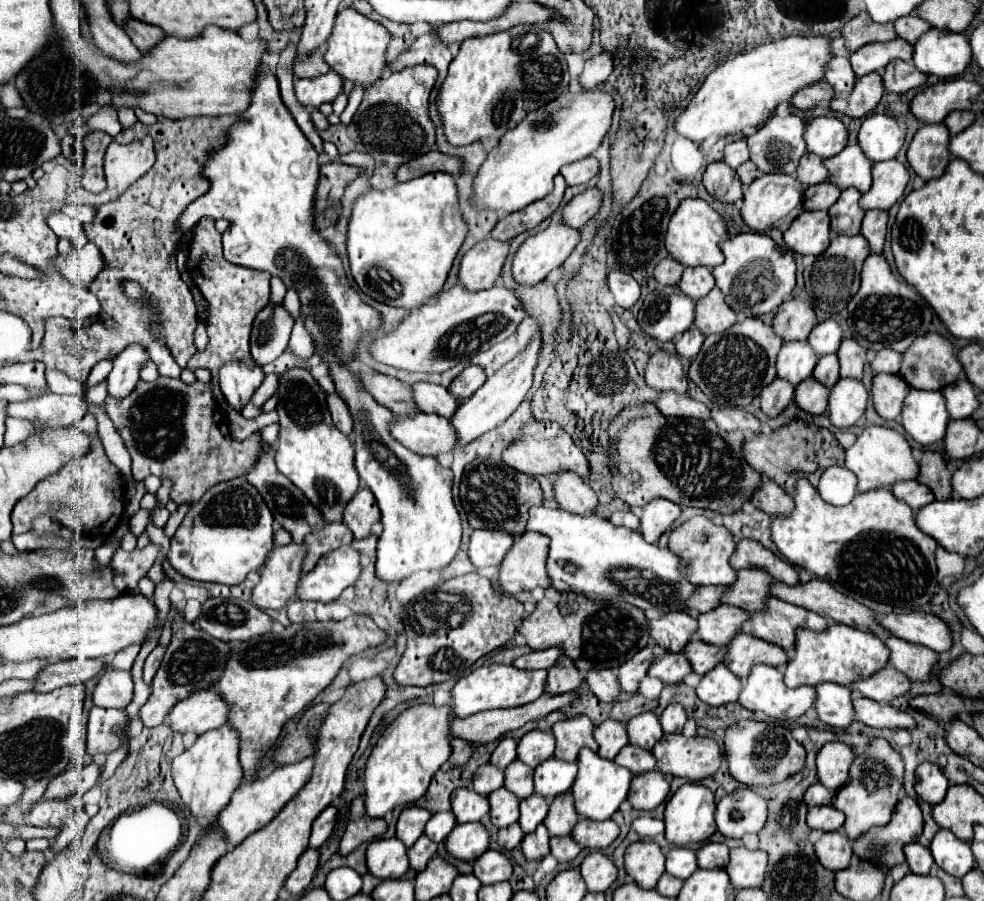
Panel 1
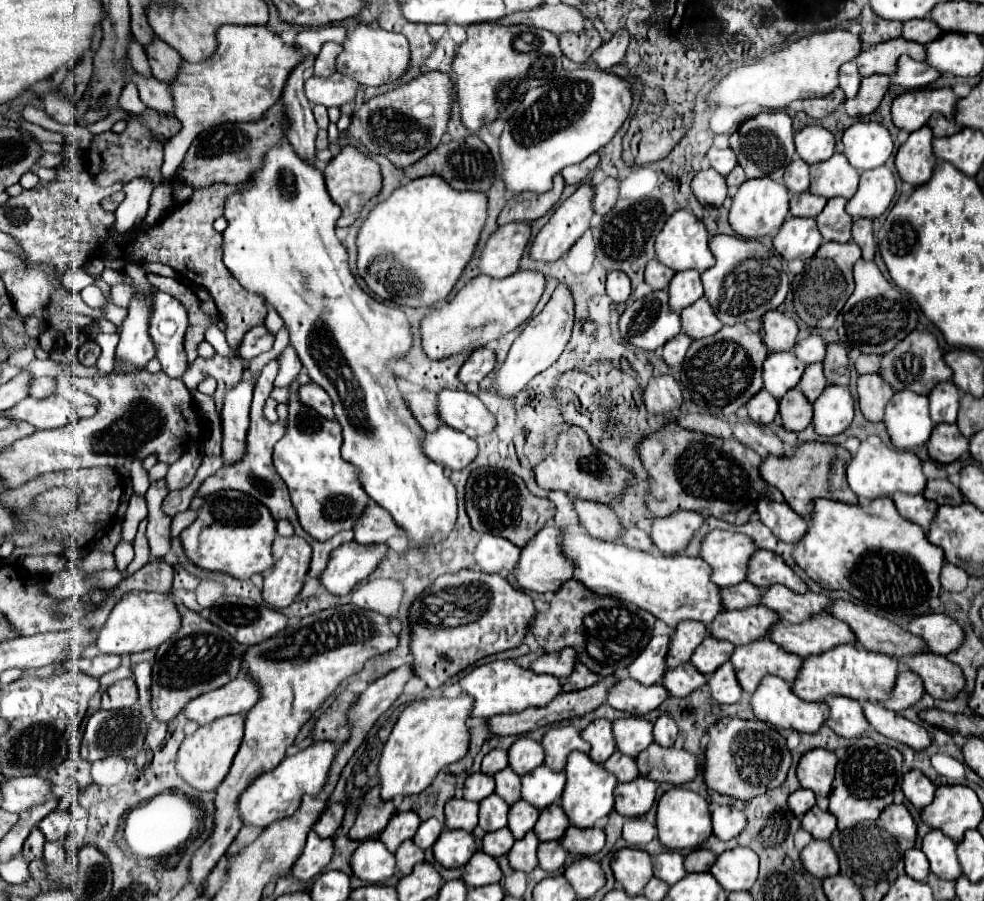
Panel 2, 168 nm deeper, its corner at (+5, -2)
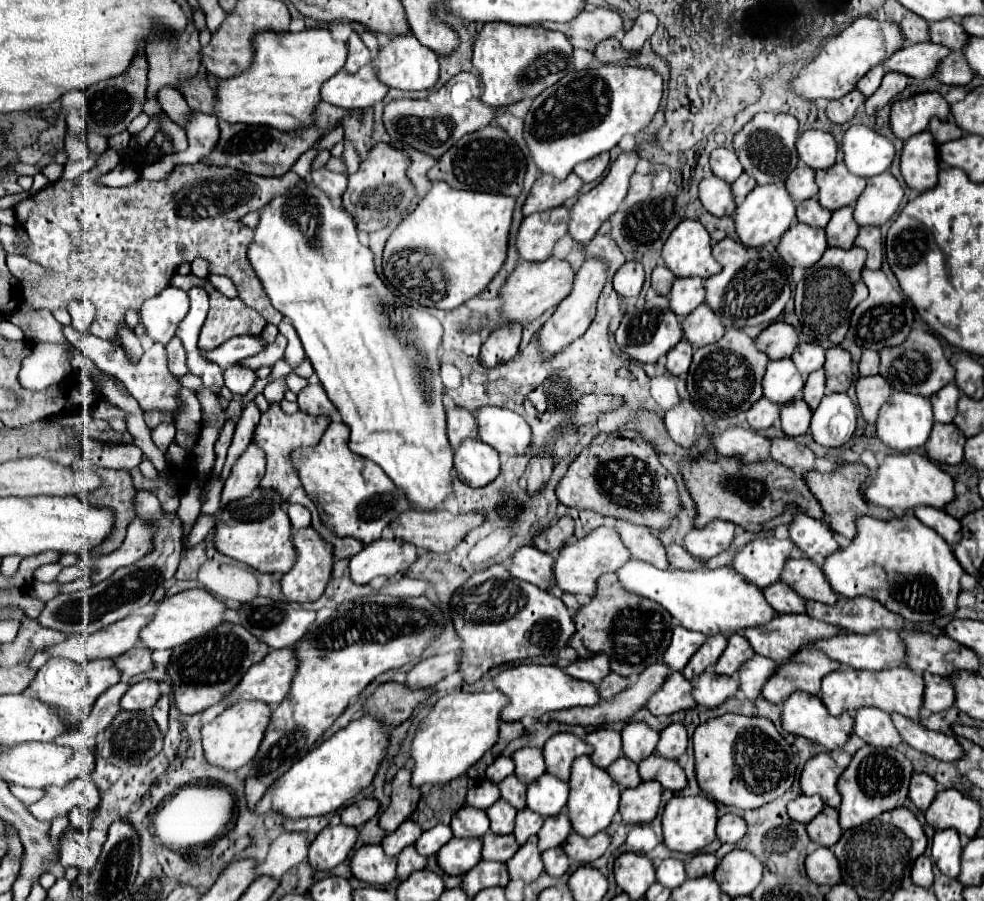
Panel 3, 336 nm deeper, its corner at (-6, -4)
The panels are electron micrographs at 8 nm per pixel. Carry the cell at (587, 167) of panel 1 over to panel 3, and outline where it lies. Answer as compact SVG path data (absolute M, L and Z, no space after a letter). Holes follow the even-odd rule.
M601 153L599 157L593 157L591 161L585 161L585 163L579 163L575 165L575 173L585 181L585 183L591 183L595 181L597 177L603 175L603 171L607 169L609 165L609 153Z

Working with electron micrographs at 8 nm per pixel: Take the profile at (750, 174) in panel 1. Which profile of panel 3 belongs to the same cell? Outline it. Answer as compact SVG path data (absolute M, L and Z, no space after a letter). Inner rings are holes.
M743 173L743 175L741 175L741 177L739 177L739 179L737 179L737 181L731 185L735 203L739 205L739 203L741 203L741 201L747 197L747 193L755 189L755 185L757 185L757 183L755 183L755 181L753 181L753 179L751 179L747 173Z

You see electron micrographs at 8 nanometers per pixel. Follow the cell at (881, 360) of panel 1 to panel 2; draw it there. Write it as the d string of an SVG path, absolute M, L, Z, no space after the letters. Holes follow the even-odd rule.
M860 355L856 361L856 371L864 373L878 373L880 371L880 355Z

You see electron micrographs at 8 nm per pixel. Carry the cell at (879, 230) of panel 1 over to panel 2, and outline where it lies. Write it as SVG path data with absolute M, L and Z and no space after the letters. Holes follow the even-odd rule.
M858 219L852 225L852 239L860 245L862 249L862 259L872 261L876 243L874 243L874 229L872 229L872 219Z

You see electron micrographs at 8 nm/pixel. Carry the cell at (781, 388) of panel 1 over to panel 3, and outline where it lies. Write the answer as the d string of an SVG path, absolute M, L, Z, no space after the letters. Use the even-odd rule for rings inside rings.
M763 397L745 413L745 417L747 417L747 423L751 425L751 429L755 429L755 431L767 429L779 419L779 405L771 403Z

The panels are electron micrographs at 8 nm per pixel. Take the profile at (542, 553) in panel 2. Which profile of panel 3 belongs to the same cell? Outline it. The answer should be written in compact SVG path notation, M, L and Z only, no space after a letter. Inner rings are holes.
M603 525L595 531L591 531L585 539L569 539L565 547L559 551L559 557L555 559L555 585L561 587L567 593L581 593L581 595L595 595L595 583L603 573L617 571L631 559L629 549L619 541L619 533L615 527Z

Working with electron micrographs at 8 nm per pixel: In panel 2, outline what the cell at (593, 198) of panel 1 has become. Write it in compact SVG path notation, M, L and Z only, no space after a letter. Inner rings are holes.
M606 177L602 183L592 185L592 209L598 215L606 215L618 199L618 181Z

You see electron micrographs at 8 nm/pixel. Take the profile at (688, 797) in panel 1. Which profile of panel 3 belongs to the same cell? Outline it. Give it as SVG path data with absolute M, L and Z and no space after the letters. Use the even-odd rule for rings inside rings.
M675 795L667 801L663 809L663 843L671 851L695 853L715 839L715 825L717 825L717 807L711 799Z

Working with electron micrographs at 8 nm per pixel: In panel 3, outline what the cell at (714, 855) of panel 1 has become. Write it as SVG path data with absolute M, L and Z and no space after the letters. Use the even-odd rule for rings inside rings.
M699 853L699 855L695 855L695 857L685 865L685 871L687 871L687 877L693 879L693 877L713 875L715 867L717 867L717 857L715 857L715 855Z

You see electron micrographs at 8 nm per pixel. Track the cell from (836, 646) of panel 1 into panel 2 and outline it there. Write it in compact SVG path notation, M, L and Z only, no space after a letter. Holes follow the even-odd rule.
M854 643L838 645L820 655L808 655L802 661L796 679L792 681L792 691L804 701L824 701L824 697L828 695L842 695L842 697L852 697L856 701L880 703L892 691L896 679L896 667L898 661L892 655L866 651Z

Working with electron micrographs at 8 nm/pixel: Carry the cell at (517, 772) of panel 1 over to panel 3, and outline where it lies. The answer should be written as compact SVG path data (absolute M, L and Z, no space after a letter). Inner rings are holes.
M509 775L507 779L503 779L499 783L499 791L501 791L501 799L511 803L515 809L525 807L525 785L515 775Z

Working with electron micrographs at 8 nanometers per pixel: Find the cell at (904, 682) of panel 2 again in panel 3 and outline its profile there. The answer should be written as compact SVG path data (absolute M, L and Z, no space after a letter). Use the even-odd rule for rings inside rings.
M925 673L925 711L937 713L937 711L947 711L955 703L955 691L951 689L951 683L947 677Z

